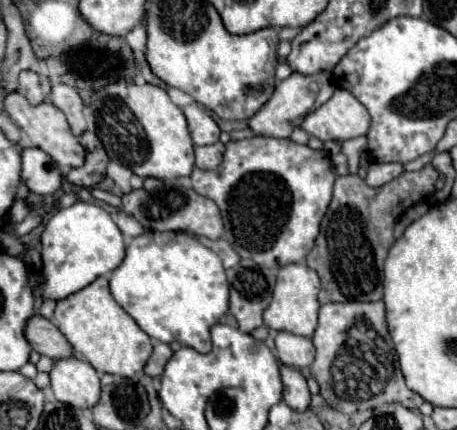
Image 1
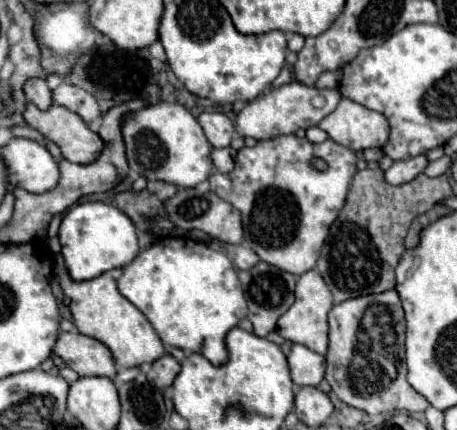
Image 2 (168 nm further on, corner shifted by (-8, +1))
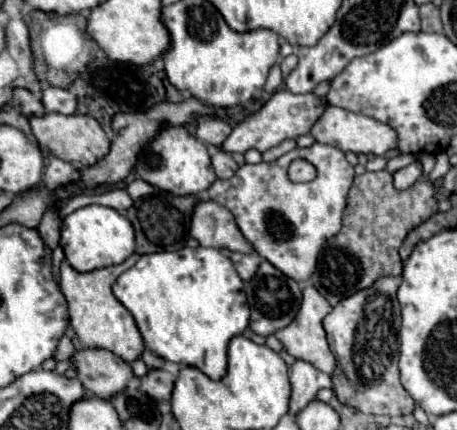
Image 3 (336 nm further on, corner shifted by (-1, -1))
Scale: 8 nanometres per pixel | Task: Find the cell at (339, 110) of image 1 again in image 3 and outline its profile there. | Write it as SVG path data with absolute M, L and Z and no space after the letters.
M327 106L325 114L315 122L315 126L311 128L311 136L321 142L321 144L329 144L329 146L335 146L343 152L363 152L363 154L375 154L375 156L381 156L385 154L387 150L395 148L397 144L397 134L391 126L375 120L375 118L369 118L369 116L363 116L363 114L355 114L355 112L349 112L345 108L339 108L339 106Z

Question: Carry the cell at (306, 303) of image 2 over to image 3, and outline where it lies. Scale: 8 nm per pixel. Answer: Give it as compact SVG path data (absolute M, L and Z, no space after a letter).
M307 286L303 290L303 300L301 300L299 312L293 318L293 322L289 326L285 326L285 328L281 328L281 330L275 332L275 336L281 340L283 348L293 358L313 362L313 366L317 366L321 372L327 372L327 374L331 374L333 368L335 368L335 356L329 350L329 344L327 344L327 338L325 338L325 330L323 330L323 324L321 324L321 320L325 318L325 314L329 314L329 310L331 310L329 302L313 286Z

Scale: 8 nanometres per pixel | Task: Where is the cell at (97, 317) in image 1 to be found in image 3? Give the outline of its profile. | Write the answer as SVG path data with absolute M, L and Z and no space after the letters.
M134 253L123 264L107 266L107 268L93 270L87 274L75 272L65 260L61 264L61 292L67 298L69 320L71 320L71 326L75 330L77 338L81 340L81 344L85 348L105 348L105 350L117 354L119 358L123 358L127 364L141 358L141 354L145 350L145 342L143 342L141 332L137 330L137 324L135 324L133 316L129 314L129 310L125 310L125 306L121 306L121 302L117 302L117 298L113 296L111 286L117 280L117 276L134 266L138 259L139 255Z

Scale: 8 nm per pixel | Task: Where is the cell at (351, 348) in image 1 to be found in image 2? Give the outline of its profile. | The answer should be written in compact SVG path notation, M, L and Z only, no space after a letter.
M396 290L340 302L328 312L328 324L330 348L326 356L326 380L342 402L368 414L392 410L422 412L428 408L428 400L406 382L406 320Z

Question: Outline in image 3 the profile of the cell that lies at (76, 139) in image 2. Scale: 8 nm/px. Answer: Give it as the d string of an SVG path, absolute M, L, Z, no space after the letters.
M47 112L43 116L29 116L31 130L39 142L39 146L45 146L55 154L57 158L71 162L71 164L83 164L91 166L97 160L101 160L109 152L109 138L101 130L99 122L95 118L83 116L83 114L59 114L59 112Z

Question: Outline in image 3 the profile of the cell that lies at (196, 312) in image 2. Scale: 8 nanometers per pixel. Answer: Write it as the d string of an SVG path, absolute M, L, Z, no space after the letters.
M181 248L179 252L143 254L139 262L123 272L113 284L115 298L133 314L137 328L155 354L181 366L195 366L211 380L223 378L227 370L227 344L233 336L241 334L249 324L249 306L245 302L243 282L237 276L233 262L221 256L215 248Z

